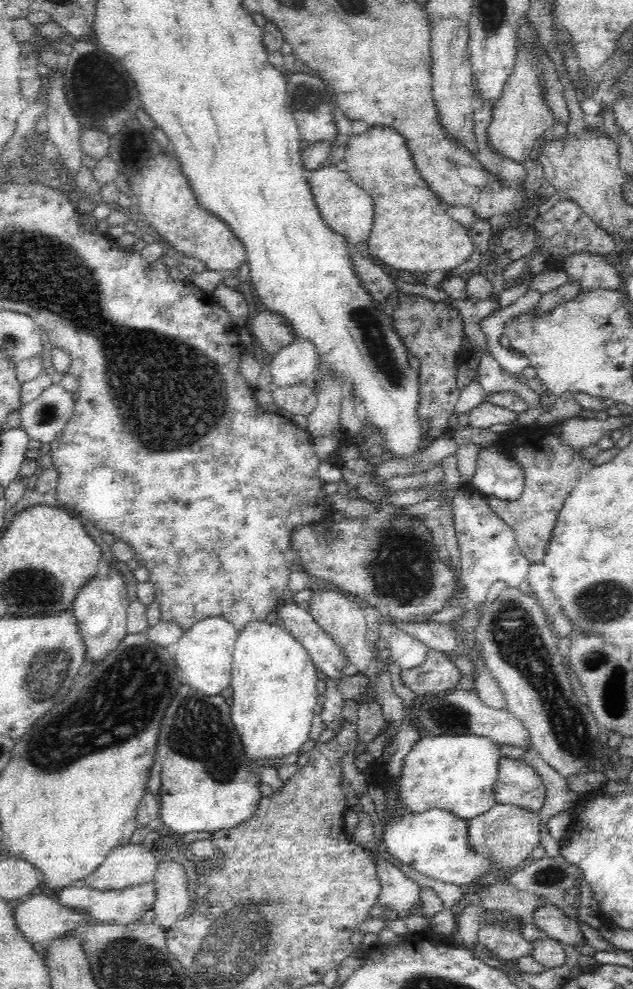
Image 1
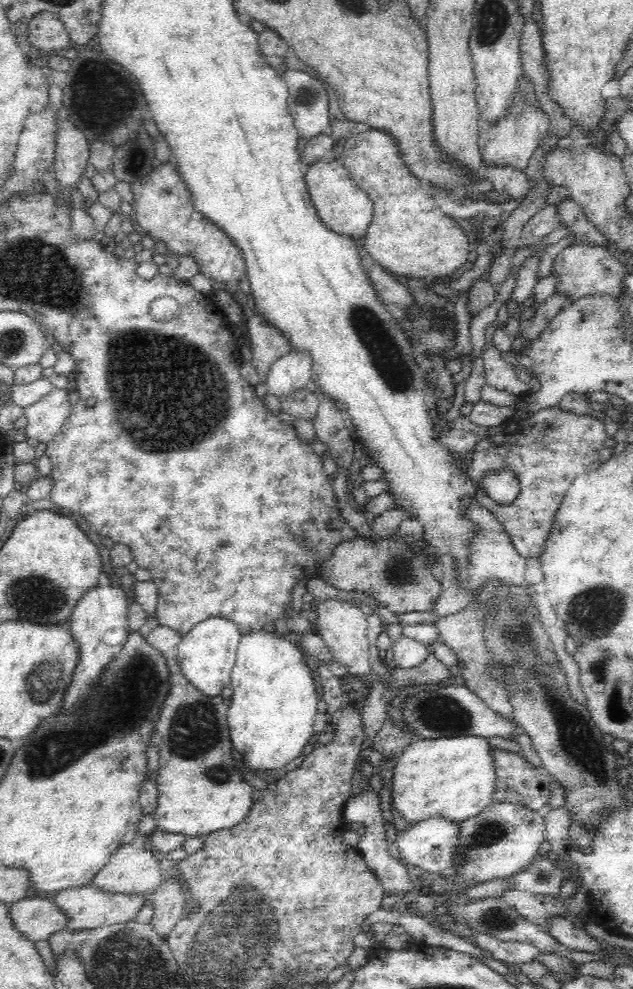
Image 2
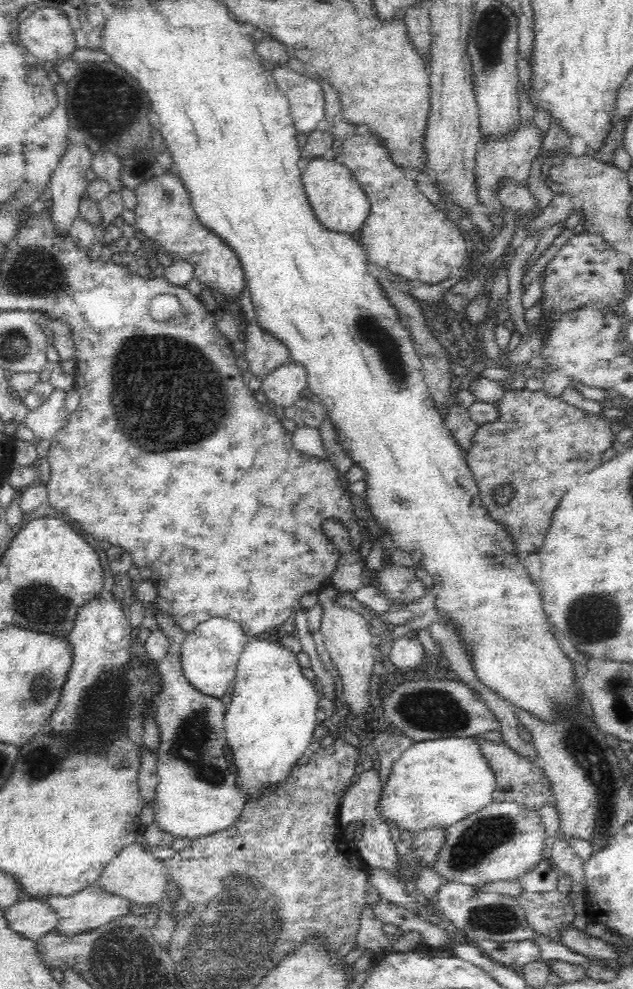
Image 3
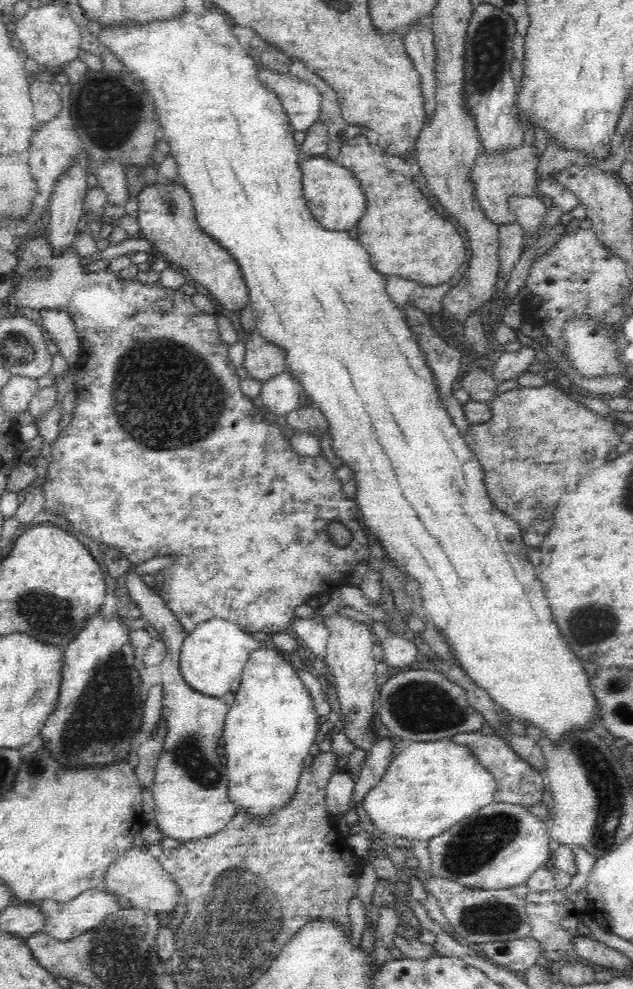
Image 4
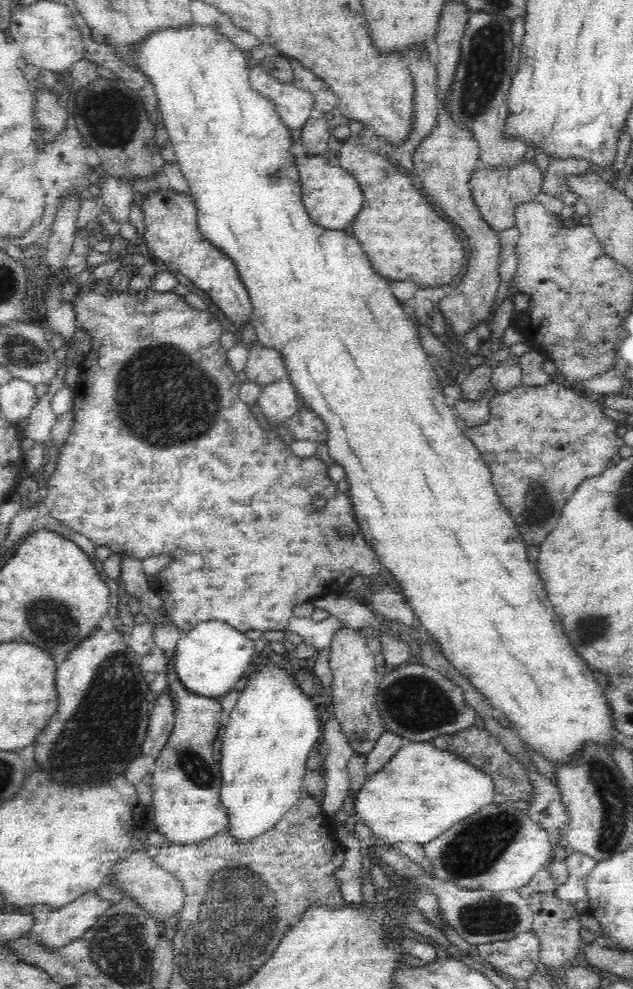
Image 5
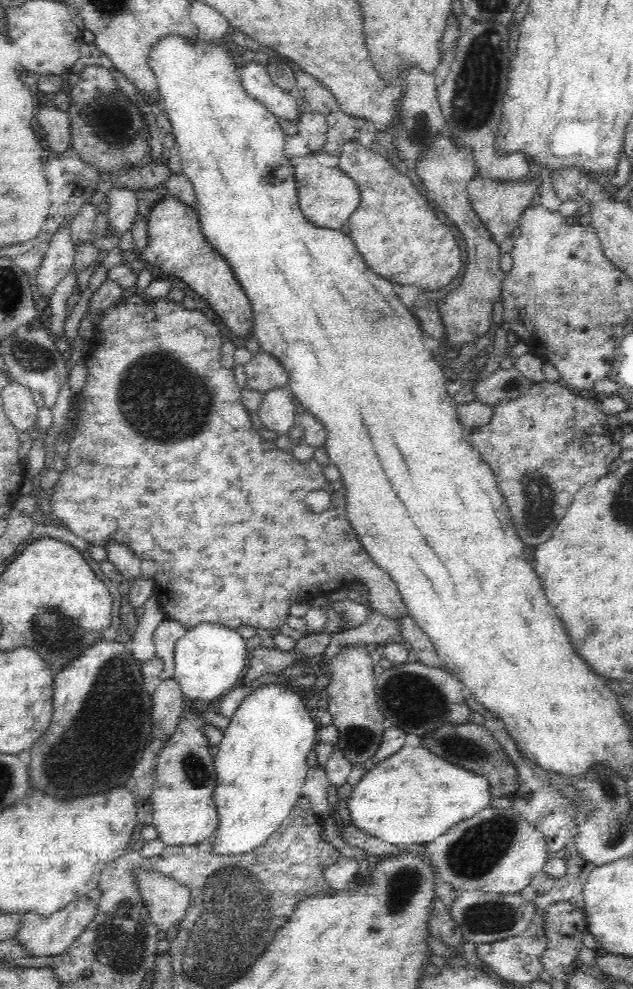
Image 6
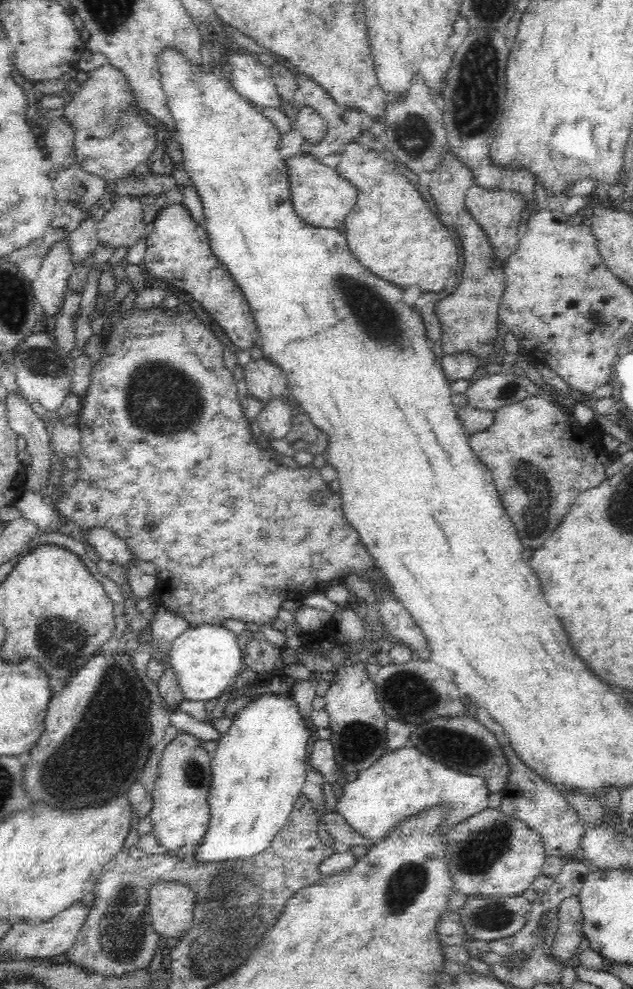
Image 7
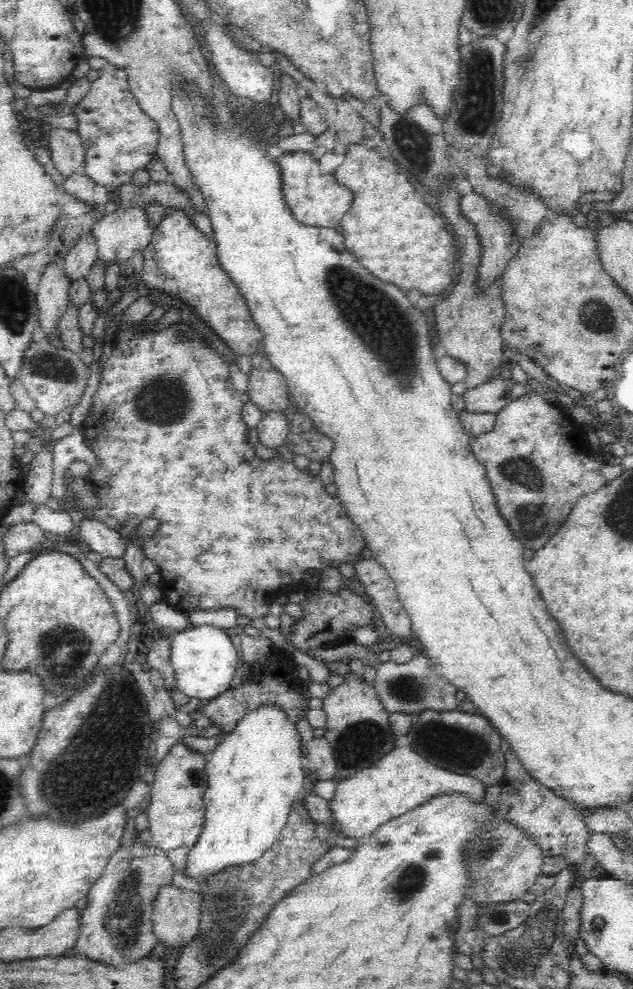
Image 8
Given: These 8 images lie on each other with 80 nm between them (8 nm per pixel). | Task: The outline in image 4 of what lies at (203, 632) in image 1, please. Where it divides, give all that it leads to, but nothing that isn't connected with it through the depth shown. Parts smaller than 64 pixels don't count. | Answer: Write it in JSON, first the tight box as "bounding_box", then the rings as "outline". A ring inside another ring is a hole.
{"bounding_box":[180,618,260,698],"outline":[[[222,618],[208,619],[184,638],[180,652],[182,676],[194,690],[208,696],[224,698],[233,682],[238,680],[248,653],[260,644],[260,641],[252,638],[237,624]]]}

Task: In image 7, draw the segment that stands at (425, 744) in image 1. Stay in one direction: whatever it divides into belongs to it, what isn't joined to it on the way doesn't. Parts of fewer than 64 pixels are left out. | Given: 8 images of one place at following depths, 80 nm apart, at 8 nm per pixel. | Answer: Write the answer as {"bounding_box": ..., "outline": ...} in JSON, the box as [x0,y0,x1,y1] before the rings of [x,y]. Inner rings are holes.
{"bounding_box":[336,746,491,841],"outline":[[[406,746],[386,753],[377,764],[357,775],[342,788],[336,812],[344,816],[354,831],[377,841],[391,838],[404,822],[438,811],[438,808],[444,816],[437,822],[431,836],[443,834],[459,822],[489,808],[491,793],[484,778],[452,770],[428,758],[418,748]]]}

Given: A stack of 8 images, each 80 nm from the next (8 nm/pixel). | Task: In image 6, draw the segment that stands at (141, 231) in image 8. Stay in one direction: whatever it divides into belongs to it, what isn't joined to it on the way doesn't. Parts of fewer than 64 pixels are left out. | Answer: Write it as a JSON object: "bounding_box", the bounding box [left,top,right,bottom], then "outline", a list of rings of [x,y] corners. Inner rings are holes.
{"bounding_box":[105,185,137,236],"outline":[[[114,185],[105,193],[108,198],[108,225],[111,226],[111,234],[122,236],[131,229],[137,214],[137,196],[134,189],[118,187]]]}

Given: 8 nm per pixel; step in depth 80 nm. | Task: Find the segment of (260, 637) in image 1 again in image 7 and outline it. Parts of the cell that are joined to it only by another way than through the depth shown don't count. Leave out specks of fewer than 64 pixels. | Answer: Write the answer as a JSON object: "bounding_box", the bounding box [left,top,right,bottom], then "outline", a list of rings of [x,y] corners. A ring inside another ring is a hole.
{"bounding_box":[196,693,312,862],"outline":[[[262,693],[255,695],[241,707],[233,718],[230,730],[218,740],[217,748],[212,754],[213,776],[208,796],[211,822],[196,857],[207,862],[241,859],[257,855],[271,843],[274,835],[288,820],[297,800],[302,797],[309,760],[306,755],[312,730],[312,724],[304,719],[291,694]]]}

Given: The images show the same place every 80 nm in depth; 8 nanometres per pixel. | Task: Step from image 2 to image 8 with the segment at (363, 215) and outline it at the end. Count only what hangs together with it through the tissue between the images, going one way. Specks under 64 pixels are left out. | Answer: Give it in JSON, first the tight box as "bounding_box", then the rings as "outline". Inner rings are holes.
{"bounding_box":[276,152,352,229],"outline":[[[288,152],[276,158],[276,161],[282,169],[282,191],[284,191],[286,203],[298,222],[306,226],[338,229],[343,216],[352,206],[350,188],[338,182],[335,173],[320,170],[319,162],[310,153]]]}

